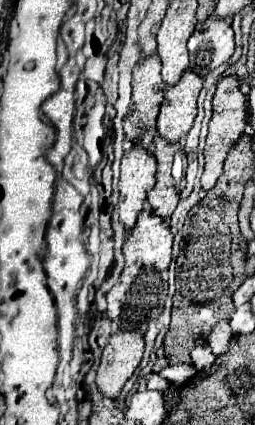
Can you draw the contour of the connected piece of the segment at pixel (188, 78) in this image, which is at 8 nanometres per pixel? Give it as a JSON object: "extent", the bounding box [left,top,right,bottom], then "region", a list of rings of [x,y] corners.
{"extent":[157,72,203,142],"region":[[[185,72],[175,86],[169,86],[161,112],[157,118],[157,132],[169,142],[181,142],[193,126],[197,116],[197,96],[201,92],[203,78]]]}

